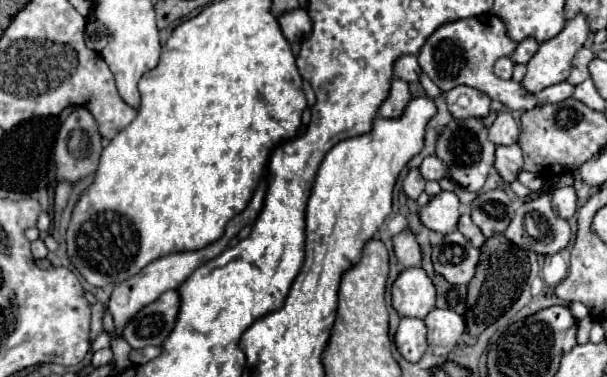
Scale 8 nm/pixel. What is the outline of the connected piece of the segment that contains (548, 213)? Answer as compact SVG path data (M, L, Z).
M542 193L540 197L522 203L512 219L512 223L508 225L506 233L504 233L514 245L520 245L520 249L524 251L534 251L538 255L554 255L562 249L568 247L572 231L570 231L570 223L566 219L560 219L554 209L552 209L552 199L548 193Z

